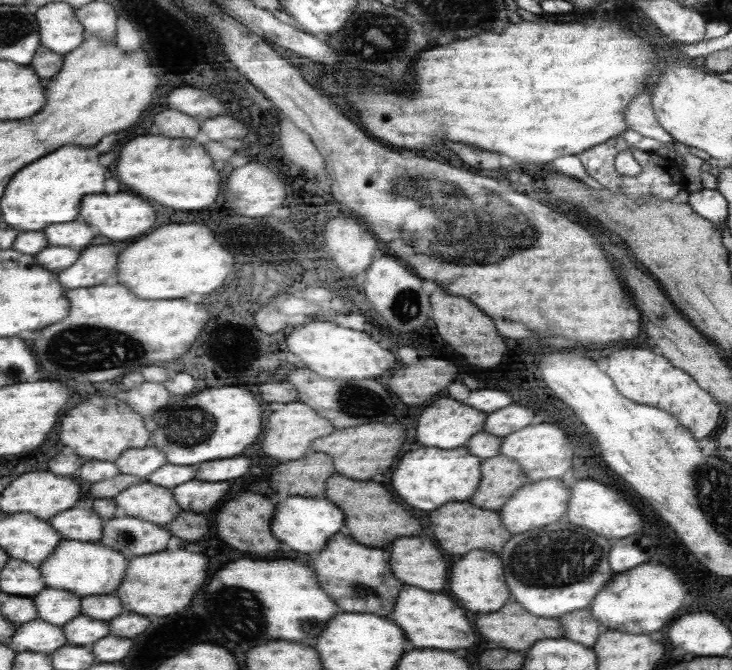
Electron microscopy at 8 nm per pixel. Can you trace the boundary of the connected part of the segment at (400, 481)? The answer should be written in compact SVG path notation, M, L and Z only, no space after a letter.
M467 446L452 450L418 448L400 458L400 464L394 470L394 492L414 508L436 510L446 502L470 501L482 478L482 460Z

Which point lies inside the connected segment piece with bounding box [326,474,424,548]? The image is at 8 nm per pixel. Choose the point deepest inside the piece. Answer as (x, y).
(374, 515)

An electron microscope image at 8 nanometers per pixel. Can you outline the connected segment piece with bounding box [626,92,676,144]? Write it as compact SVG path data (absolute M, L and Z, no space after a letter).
M643 92L639 94L626 109L627 123L630 130L636 130L646 138L654 138L658 142L675 143L675 138L661 125L656 112L652 108L651 94Z

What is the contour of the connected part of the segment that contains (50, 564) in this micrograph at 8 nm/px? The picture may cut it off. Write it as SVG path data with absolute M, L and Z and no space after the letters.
M63 539L59 546L42 566L37 565L47 587L69 590L80 597L112 595L127 578L130 562L126 562L127 556L119 550L102 543L66 539Z

